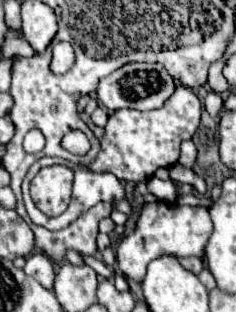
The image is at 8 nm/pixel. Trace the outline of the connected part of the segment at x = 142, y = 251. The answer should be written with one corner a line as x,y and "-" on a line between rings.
177,203
145,205
135,231
129,237
125,237
117,247
117,269
125,277
141,283
145,277
147,265
157,257
173,255
173,257
203,259
205,245
209,241
211,231
213,231
213,225
211,225
207,207
189,207
189,205
177,205

